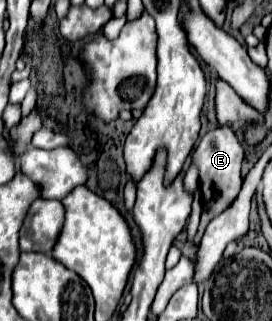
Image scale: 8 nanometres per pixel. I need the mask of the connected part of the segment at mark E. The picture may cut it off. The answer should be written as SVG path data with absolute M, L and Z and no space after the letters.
M217 127L217 129L211 129L207 135L201 137L201 141L193 153L193 161L199 165L199 181L203 187L203 199L211 205L211 213L201 217L201 225L199 225L199 231L195 235L195 243L199 243L207 223L215 217L215 211L229 207L241 189L241 183L243 183L241 181L243 145L231 127Z

